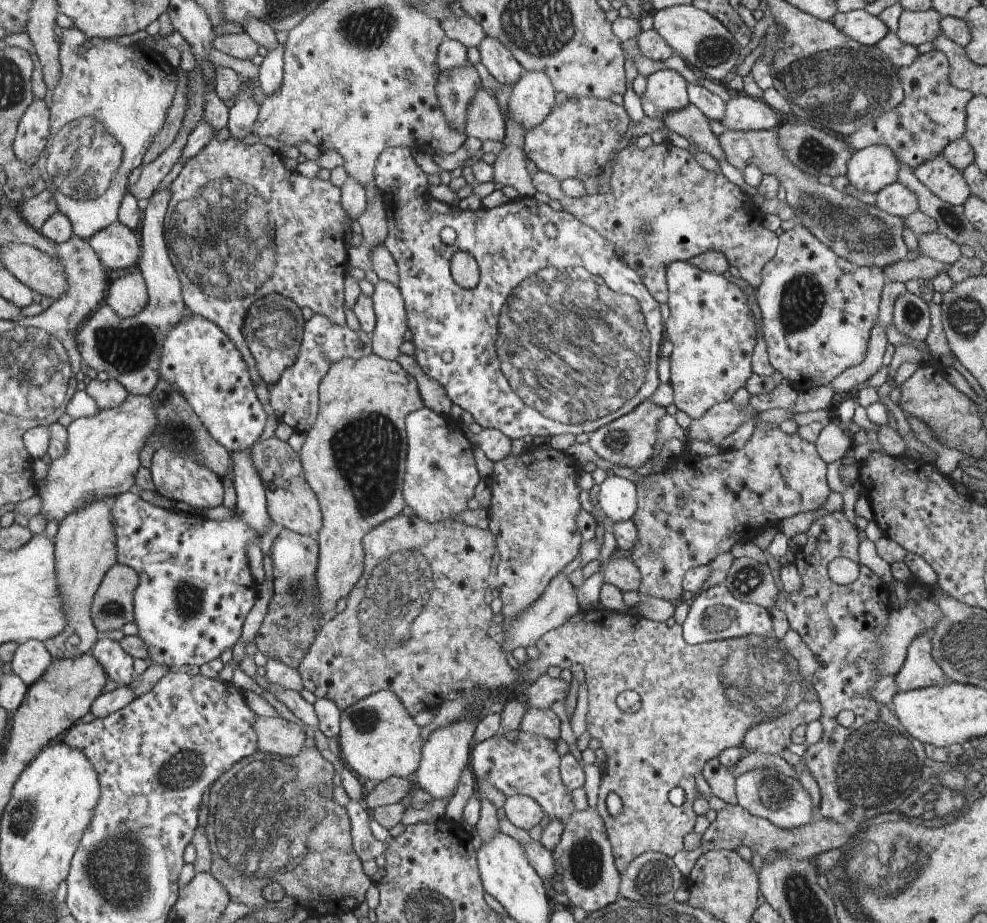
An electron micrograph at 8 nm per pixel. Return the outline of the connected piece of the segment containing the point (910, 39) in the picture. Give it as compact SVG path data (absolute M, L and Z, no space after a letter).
M934 7L925 11L903 10L896 33L904 44L926 49L941 33L940 21L940 13Z

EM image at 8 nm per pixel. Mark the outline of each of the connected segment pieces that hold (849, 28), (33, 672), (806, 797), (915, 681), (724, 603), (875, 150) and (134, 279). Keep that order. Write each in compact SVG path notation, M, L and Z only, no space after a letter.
M864 9L836 13L831 21L852 40L867 45L876 45L889 31L888 26L878 16Z
M27 640L25 643L19 644L17 650L10 661L12 664L12 672L16 676L20 676L22 680L29 686L37 682L49 667L54 663L54 658L46 648L45 644L39 640Z
M760 768L735 777L736 796L739 805L760 818L770 820L778 828L792 830L806 826L814 818L812 799L798 778L790 778L774 768Z
M920 634L908 646L907 657L902 668L897 672L898 691L908 692L929 686L944 686L952 680L938 666L932 654L929 634Z
M714 585L697 593L689 603L689 611L682 625L684 637L691 645L716 640L730 640L744 635L773 634L772 620L764 607L736 600L726 585Z
M870 146L854 151L847 162L846 176L860 192L877 193L896 183L901 163L887 146Z
M141 271L116 278L109 285L110 291L106 295L105 304L108 304L120 318L136 316L144 310L146 302L149 302L146 285Z

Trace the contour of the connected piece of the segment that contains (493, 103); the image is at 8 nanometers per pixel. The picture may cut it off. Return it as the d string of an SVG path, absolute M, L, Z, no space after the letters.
M482 87L482 92L477 92L474 96L473 102L468 110L469 122L466 123L466 134L467 136L474 136L482 142L484 140L504 142L505 140L505 116L502 116L500 106L496 98L492 96L490 91Z

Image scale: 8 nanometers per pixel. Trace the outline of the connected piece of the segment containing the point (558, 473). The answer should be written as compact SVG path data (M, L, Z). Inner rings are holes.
M529 446L519 456L507 456L504 460L494 463L494 472L488 478L487 484L492 490L489 509L489 529L497 537L498 563L496 574L491 584L499 591L503 602L503 632L508 630L512 620L518 620L526 608L530 608L540 599L550 581L568 566L580 552L582 536L576 526L576 514L580 512L578 494L580 488L576 484L578 466L576 458L568 452L544 446Z

